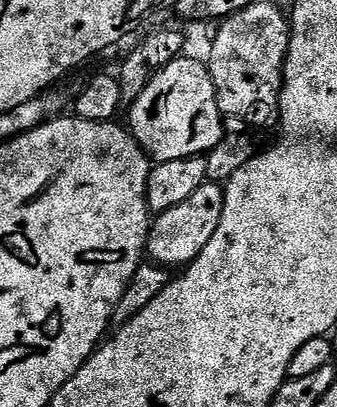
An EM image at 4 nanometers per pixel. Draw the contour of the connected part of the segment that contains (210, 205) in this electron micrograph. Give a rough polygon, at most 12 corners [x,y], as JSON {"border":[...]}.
{"border":[[204,183],[158,214],[150,260],[194,261],[223,214],[222,184]]}

